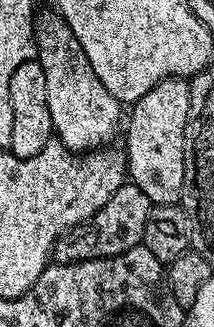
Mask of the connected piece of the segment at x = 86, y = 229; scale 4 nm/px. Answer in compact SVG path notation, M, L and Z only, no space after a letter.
M124 183L121 189L117 189L117 193L113 193L113 197L109 197L109 201L105 201L105 205L93 218L71 227L57 240L53 252L54 262L80 263L90 259L108 259L140 246L152 206L149 197L145 197L145 193L141 193L135 183Z

